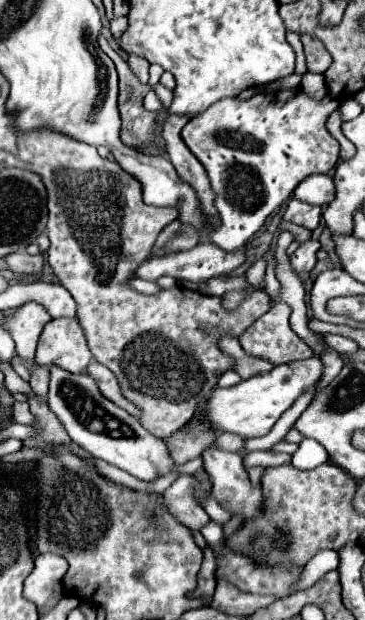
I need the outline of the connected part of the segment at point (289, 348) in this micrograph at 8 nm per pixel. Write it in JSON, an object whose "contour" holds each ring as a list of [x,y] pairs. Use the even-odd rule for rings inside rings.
{"contour":[[[276,303],[270,307],[268,313],[264,313],[260,319],[256,319],[242,335],[240,335],[240,345],[242,349],[252,355],[252,357],[260,357],[264,361],[270,361],[274,365],[278,363],[288,363],[294,359],[308,359],[312,357],[312,349],[308,349],[308,345],[290,329],[288,317],[290,317],[292,309],[286,303]]]}

